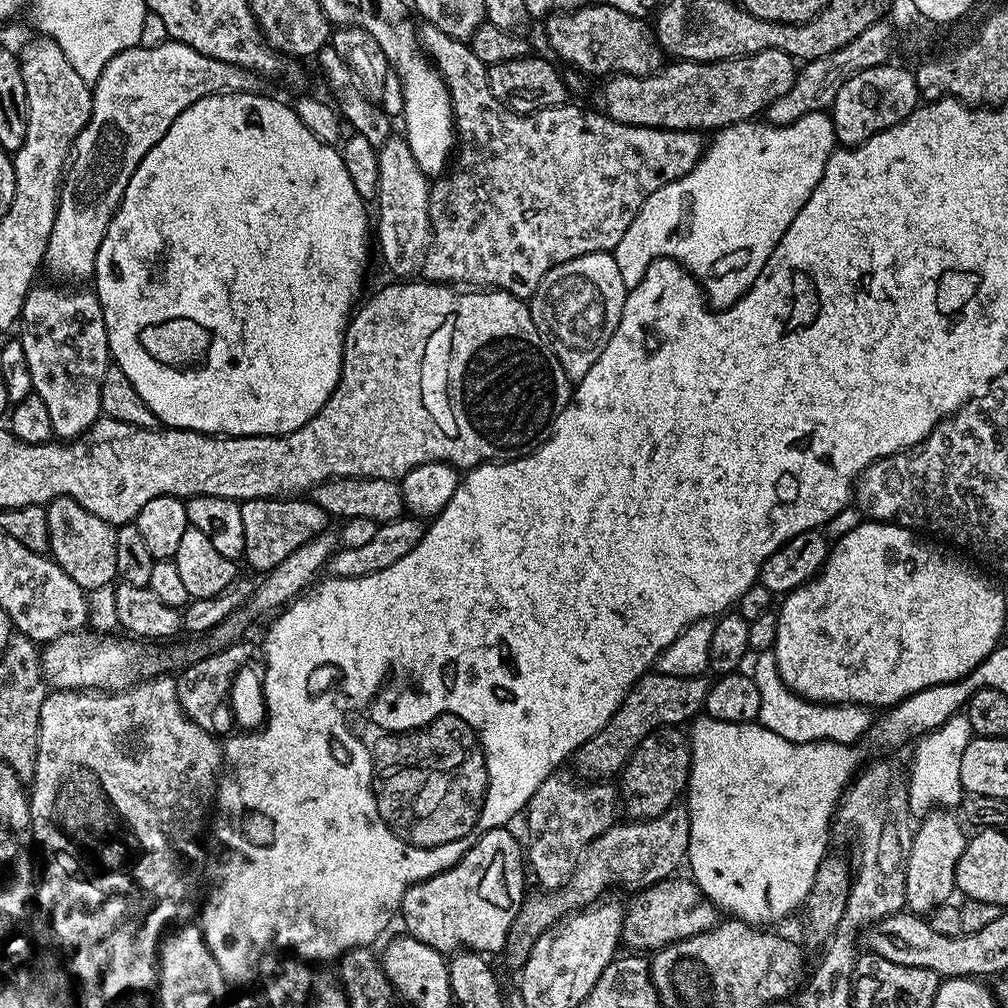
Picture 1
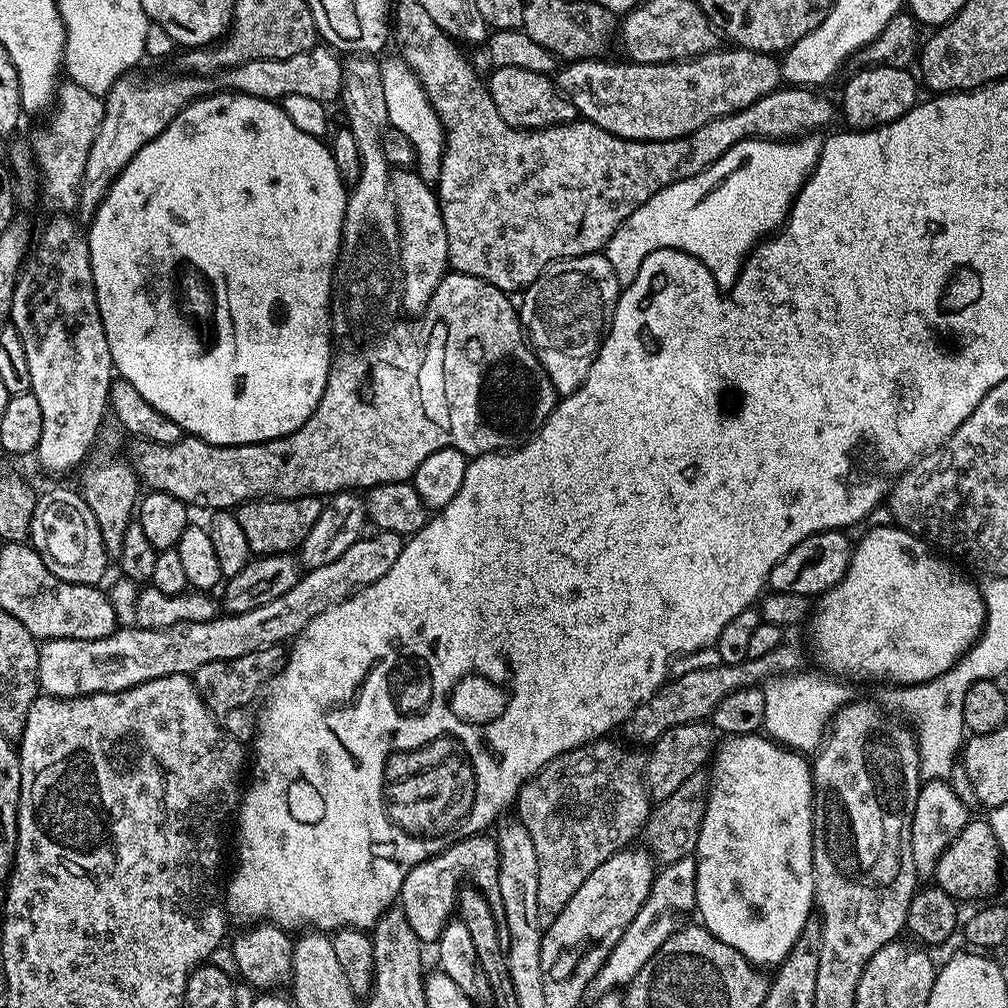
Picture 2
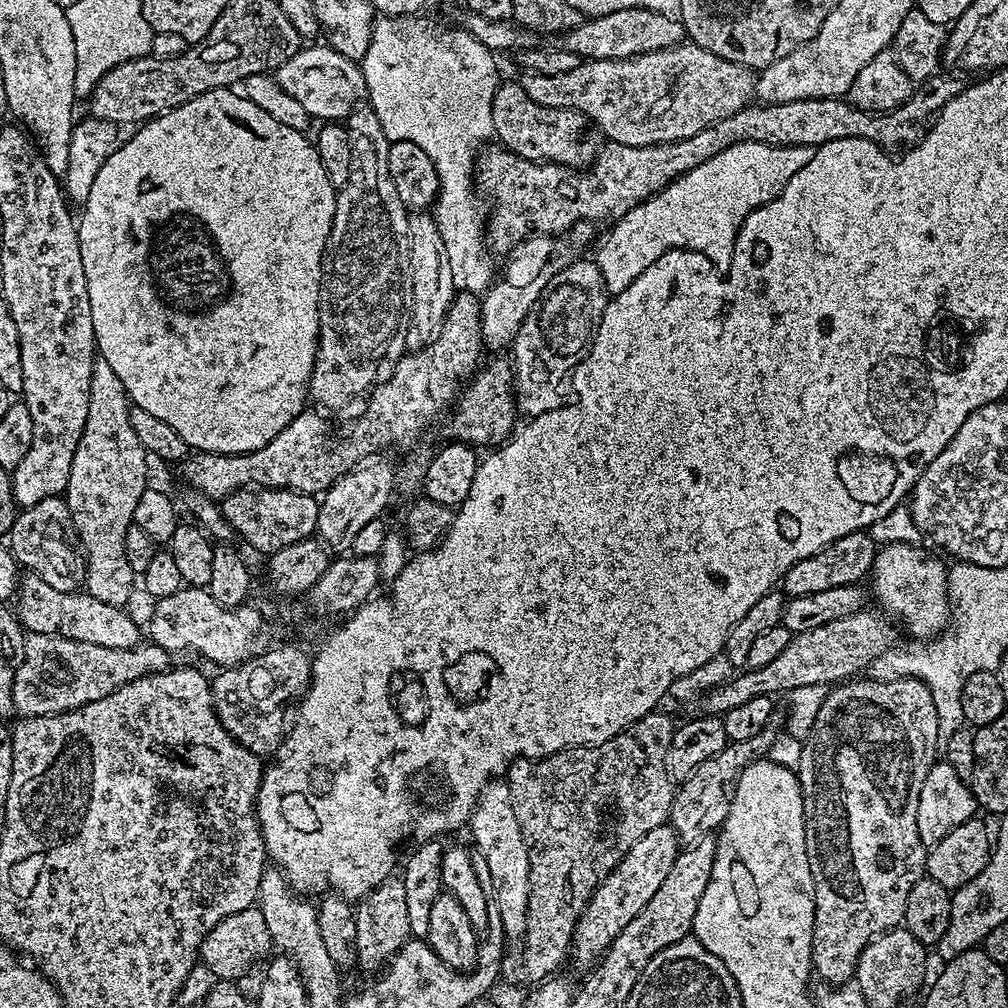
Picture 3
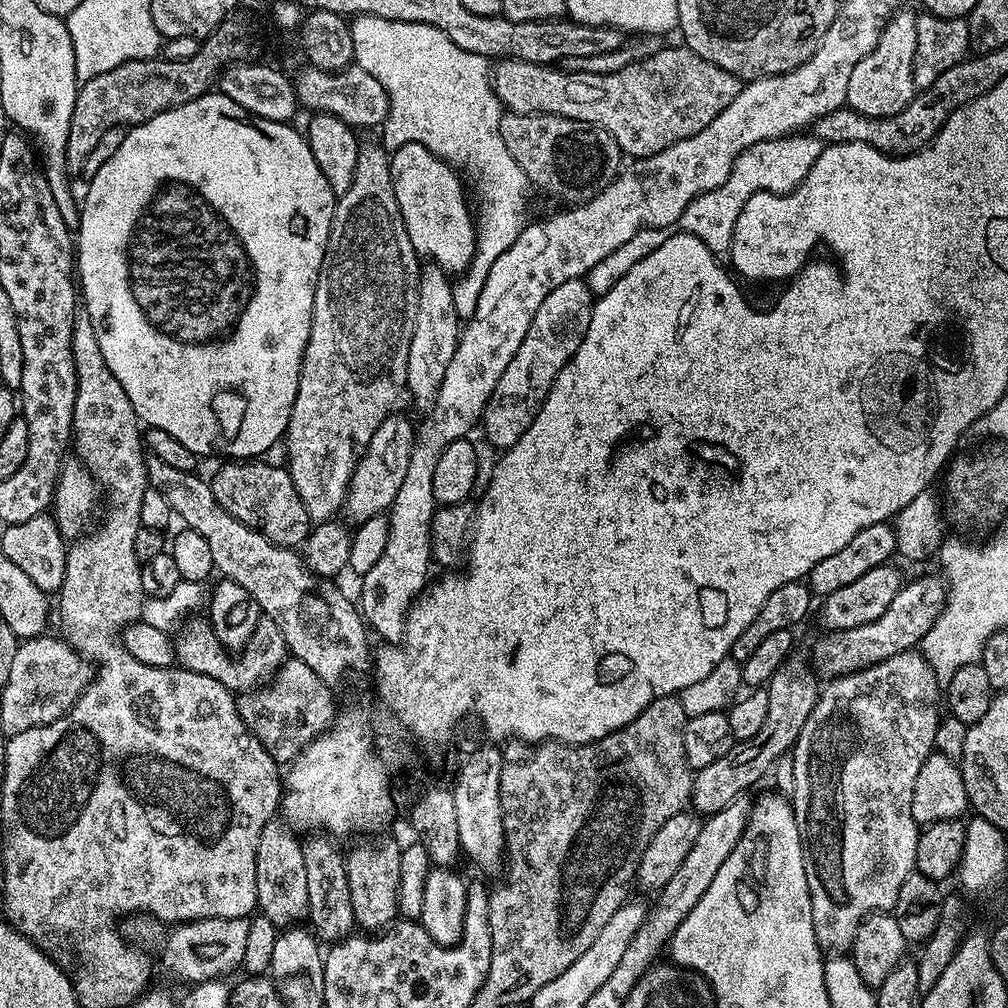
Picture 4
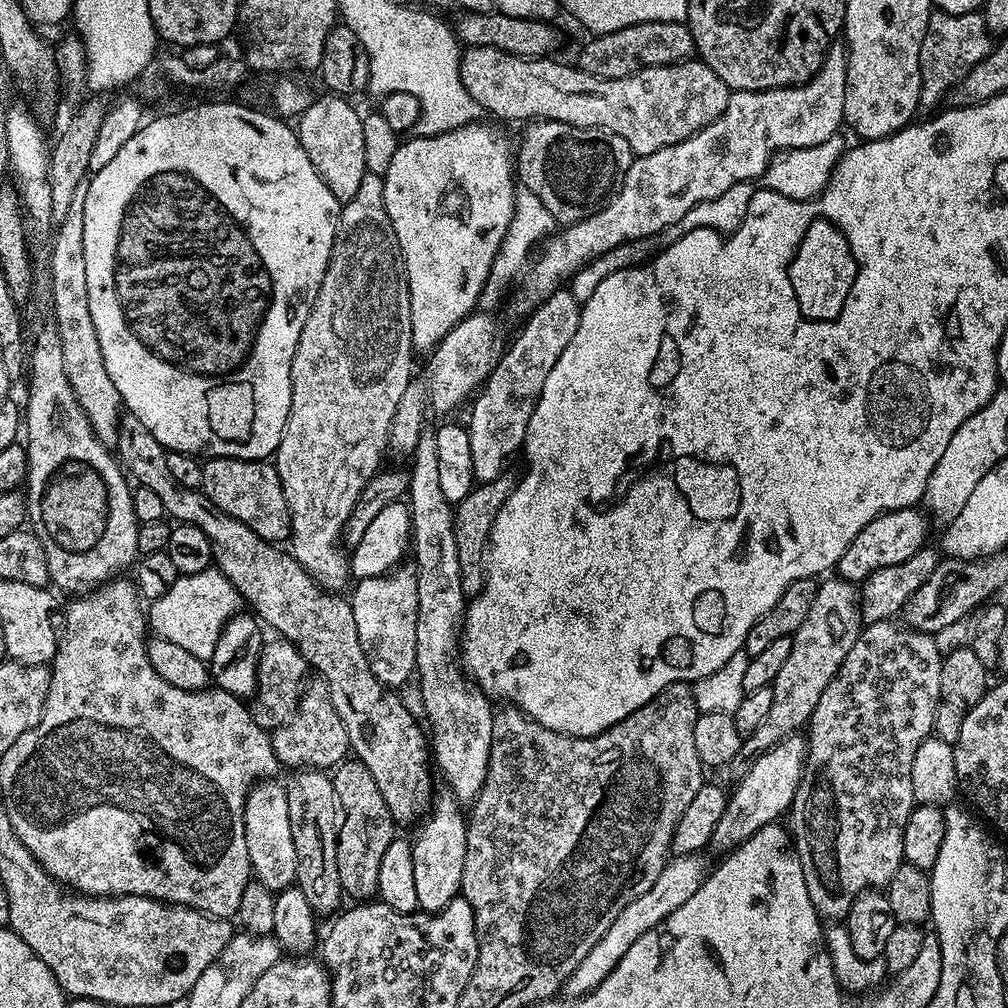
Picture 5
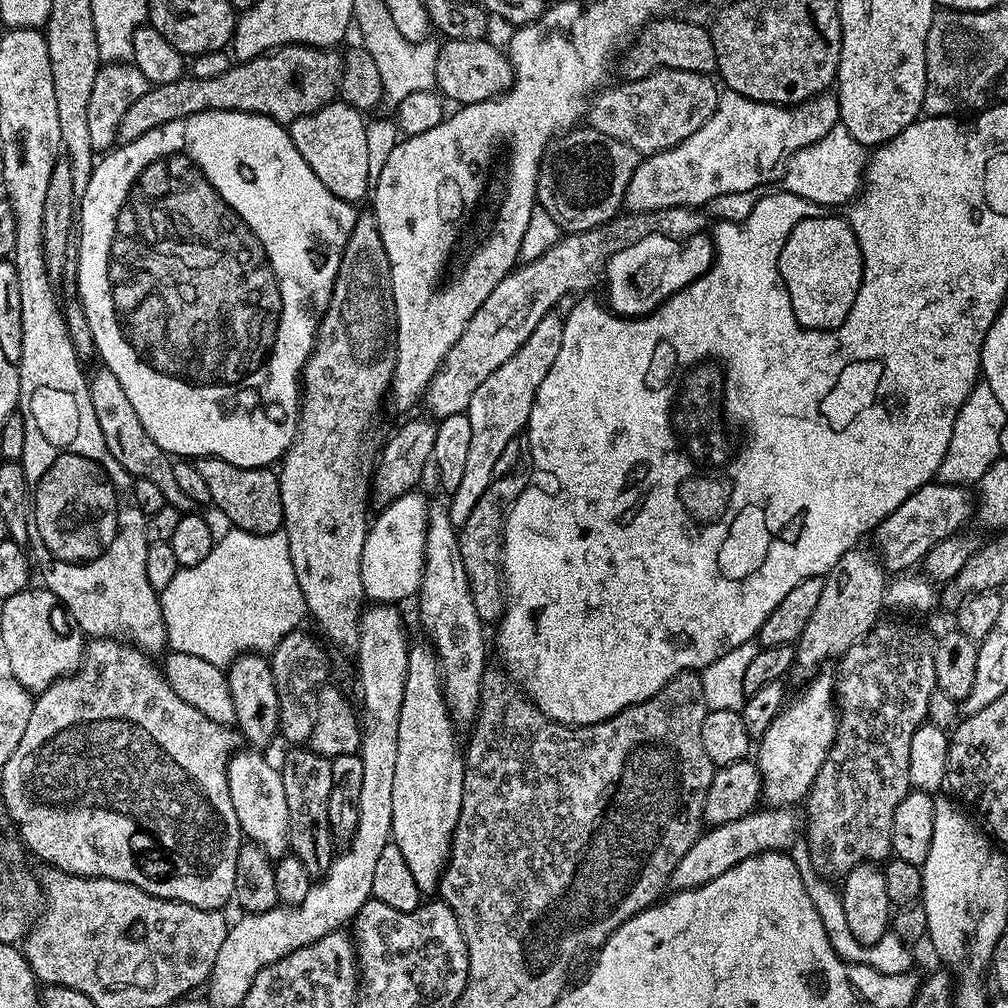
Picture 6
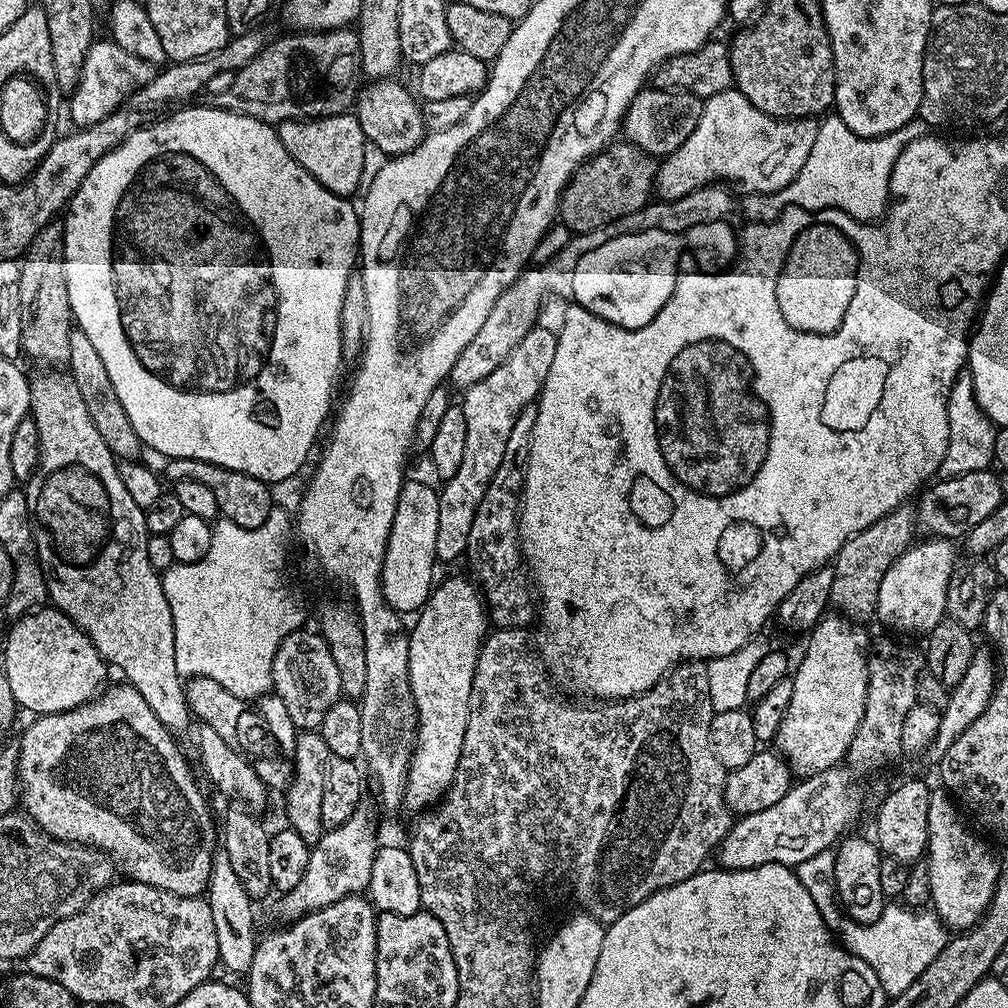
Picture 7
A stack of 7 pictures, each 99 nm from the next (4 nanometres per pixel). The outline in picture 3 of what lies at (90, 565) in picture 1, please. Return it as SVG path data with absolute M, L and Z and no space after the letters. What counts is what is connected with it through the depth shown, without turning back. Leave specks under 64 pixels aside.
M64 496L42 498L42 502L23 509L17 515L12 529L8 531L6 543L12 553L12 557L16 559L17 565L21 569L27 570L33 576L42 578L42 582L47 582L49 586L54 586L54 590L74 592L83 585L86 557L78 543L76 525L72 522L68 501Z

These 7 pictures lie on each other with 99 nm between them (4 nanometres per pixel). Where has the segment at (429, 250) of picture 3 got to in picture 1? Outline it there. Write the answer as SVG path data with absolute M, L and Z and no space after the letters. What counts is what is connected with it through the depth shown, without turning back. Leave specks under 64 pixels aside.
M403 135L389 136L385 144L378 148L378 190L374 201L374 238L380 242L380 252L388 263L388 268L396 278L412 278L424 266L424 256L428 253L428 245L432 242L432 223L428 209L430 180L418 170L418 162L414 162L414 154L410 154L410 146Z

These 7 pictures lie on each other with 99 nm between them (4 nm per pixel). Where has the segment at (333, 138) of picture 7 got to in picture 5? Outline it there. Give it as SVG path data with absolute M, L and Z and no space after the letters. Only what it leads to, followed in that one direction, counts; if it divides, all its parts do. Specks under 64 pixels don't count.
M335 94L317 95L312 105L298 118L295 125L296 135L302 142L302 150L306 150L306 158L314 162L314 170L330 186L334 198L346 201L354 198L358 186L362 186L362 178L369 172L366 166L366 146L362 139L362 122L364 116L356 113L351 99Z

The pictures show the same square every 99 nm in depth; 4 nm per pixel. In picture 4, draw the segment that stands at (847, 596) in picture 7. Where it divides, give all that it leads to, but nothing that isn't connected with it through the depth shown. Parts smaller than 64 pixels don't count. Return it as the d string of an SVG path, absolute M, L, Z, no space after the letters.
M785 662L766 685L770 698L766 713L766 723L760 727L754 738L733 743L732 748L718 762L710 762L710 766L699 769L692 777L691 807L701 817L713 816L718 810L730 806L739 796L745 795L772 767L791 753L796 745L798 734L802 734L802 726L806 726L806 718L810 718L810 710L814 710L821 689L816 688L818 677L811 667L803 668L800 664Z

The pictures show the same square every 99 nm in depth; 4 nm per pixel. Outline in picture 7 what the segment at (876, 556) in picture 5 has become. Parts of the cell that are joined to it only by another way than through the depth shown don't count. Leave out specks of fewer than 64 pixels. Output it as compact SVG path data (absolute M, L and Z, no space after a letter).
M988 468L974 470L970 474L961 476L937 479L935 483L920 492L915 501L916 523L919 531L924 531L924 534L932 538L967 536L970 530L974 530L974 526L978 526L978 522L990 518L990 514L994 514L994 510L998 510L998 506L1005 503L1006 494L1002 490L1000 481L1001 477Z

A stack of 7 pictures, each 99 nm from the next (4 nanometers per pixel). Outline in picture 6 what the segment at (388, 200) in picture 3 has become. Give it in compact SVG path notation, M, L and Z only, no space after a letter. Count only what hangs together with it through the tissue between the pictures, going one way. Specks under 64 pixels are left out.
M371 214L357 215L354 230L350 230L350 238L346 242L346 250L342 250L342 262L338 266L338 274L334 278L334 286L330 294L328 308L320 320L320 329L316 332L316 345L304 364L302 373L302 395L300 397L300 414L298 417L298 435L282 457L278 468L280 493L282 494L282 510L284 523L282 531L290 542L290 562L294 562L294 574L298 578L298 586L304 595L304 606L309 617L316 619L318 627L324 631L323 639L329 645L337 644L345 648L348 654L355 653L360 641L360 613L366 607L366 597L362 586L362 546L366 542L369 517L364 517L364 496L366 484L360 481L360 447L364 444L364 435L368 432L368 423L376 416L380 403L386 400L392 386L392 376L396 373L396 342L394 339L394 320L390 315L390 285L388 282L388 259L382 246L382 234L378 230L376 217Z

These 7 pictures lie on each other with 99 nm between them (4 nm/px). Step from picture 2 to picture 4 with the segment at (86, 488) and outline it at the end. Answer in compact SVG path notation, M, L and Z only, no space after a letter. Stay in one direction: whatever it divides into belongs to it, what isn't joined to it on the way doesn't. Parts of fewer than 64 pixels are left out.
M87 314L77 315L72 324L72 353L76 371L76 397L72 419L74 456L92 473L106 500L108 496L108 513L104 516L104 525L97 532L89 531L68 548L66 578L58 593L60 624L68 632L119 633L125 626L140 619L146 599L142 590L140 563L134 554L134 537L140 529L142 494L146 494L149 487L146 445L142 439L141 421L136 418L134 406L130 406L130 398L126 398L126 390L122 390L122 382L118 382L118 378L114 378L114 370L106 366L106 358L102 358L98 337L94 334L94 326Z

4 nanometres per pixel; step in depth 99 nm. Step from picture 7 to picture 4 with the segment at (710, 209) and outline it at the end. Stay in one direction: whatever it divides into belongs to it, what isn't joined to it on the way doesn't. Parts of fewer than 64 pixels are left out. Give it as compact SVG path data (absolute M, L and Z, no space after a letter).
M389 414L382 426L374 430L374 438L370 438L370 446L366 446L366 450L360 455L358 466L350 478L342 509L343 519L349 525L359 526L370 518L385 515L392 507L394 494L398 494L406 478L406 466L410 464L410 450L414 439L414 424L406 417L396 415Z

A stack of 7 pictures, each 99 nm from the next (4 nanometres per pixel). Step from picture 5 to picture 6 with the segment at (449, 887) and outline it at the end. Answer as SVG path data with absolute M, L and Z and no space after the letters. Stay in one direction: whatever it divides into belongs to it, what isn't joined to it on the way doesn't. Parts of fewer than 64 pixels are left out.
M413 643L408 650L406 690L402 694L402 710L398 714L398 758L394 758L394 814L390 840L398 846L398 850L402 850L402 858L406 858L406 866L410 866L414 882L418 882L418 890L428 894L439 889L440 876L448 867L452 832L458 826L458 814L462 810L465 757L461 745L460 748L456 745L458 728L453 724L444 700L444 685L440 682L436 653L427 643L424 644Z

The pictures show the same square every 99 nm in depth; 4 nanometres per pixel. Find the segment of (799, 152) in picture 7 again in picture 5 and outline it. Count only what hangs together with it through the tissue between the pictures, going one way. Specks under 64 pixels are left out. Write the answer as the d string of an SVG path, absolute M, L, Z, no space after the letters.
M837 42L825 54L818 74L814 74L814 78L810 78L805 84L793 84L791 88L771 88L761 92L733 91L729 95L726 110L710 126L674 146L666 146L649 156L636 156L630 170L626 170L624 181L612 193L603 208L578 222L561 227L543 241L544 253L531 261L523 277L524 289L516 296L517 302L525 310L535 308L551 292L561 291L562 286L571 281L577 270L585 268L592 260L614 250L619 244L655 237L655 232L660 232L671 224L672 227L679 225L680 219L691 208L710 198L718 198L718 194L730 190L730 186L759 181L768 171L768 163L777 152L786 152L790 148L818 146L818 142L826 142L831 136L837 135L844 124L847 69L845 45Z

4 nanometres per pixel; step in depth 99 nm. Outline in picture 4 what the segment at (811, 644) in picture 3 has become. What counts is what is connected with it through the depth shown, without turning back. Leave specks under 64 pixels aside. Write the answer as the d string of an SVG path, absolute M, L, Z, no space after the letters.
M943 575L909 579L898 590L898 594L894 594L894 602L890 602L886 614L874 618L874 622L866 622L866 626L854 626L854 630L824 634L812 648L811 667L817 677L835 678L857 672L860 668L868 668L886 658L892 658L894 654L913 651L920 640L926 638L930 626L938 622L938 614L942 614L946 597L948 589Z

